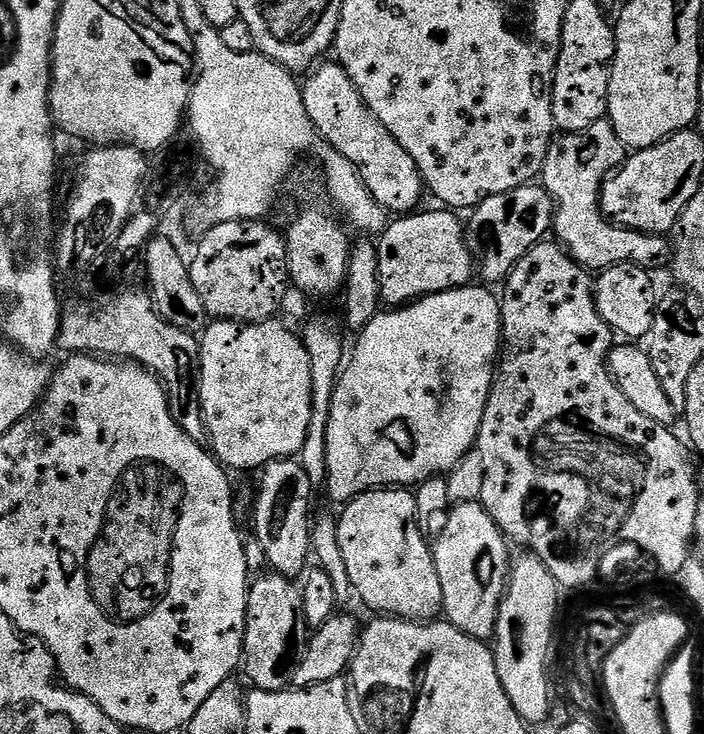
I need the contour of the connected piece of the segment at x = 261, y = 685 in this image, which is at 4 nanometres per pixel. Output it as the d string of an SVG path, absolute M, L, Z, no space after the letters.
M260 574L251 581L248 589L248 605L246 606L246 634L244 635L244 658L242 661L243 667L248 667L248 676L252 679L251 687L261 692L282 692L293 687L292 679L298 670L298 666L302 662L302 654L308 649L308 642L310 639L310 629L306 618L304 617L304 593L299 587L296 588L291 579L287 576L279 574Z

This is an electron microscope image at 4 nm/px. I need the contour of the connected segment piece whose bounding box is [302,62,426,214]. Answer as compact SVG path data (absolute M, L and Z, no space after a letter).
M338 62L331 63L321 63L302 84L306 114L310 114L310 122L314 122L319 139L327 147L338 150L342 158L354 162L362 182L366 182L370 194L385 212L415 213L421 207L420 199L426 196L426 185L414 158L364 105L362 94L358 94L354 82L350 82L346 70Z

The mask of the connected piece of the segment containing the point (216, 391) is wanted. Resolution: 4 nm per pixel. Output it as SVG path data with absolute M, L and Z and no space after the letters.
M276 318L262 324L216 320L199 337L202 414L210 451L225 469L260 470L272 460L287 460L303 450L311 416L311 364L303 339L291 331L295 332Z

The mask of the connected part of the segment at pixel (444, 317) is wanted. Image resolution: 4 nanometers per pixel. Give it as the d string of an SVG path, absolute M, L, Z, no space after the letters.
M465 286L451 288L445 292L435 292L429 296L422 296L419 300L413 300L410 304L396 306L391 310L381 310L355 337L356 349L353 352L351 349L346 360L346 367L339 374L330 406L328 437L326 438L326 470L328 471L326 491L328 490L330 499L347 502L354 496L360 496L363 492L371 492L378 488L419 486L432 477L451 473L452 469L475 449L476 439L482 426L482 414L488 405L488 395L498 367L498 357L502 347L502 329L500 300L497 293L495 296L492 293L495 291L488 286L472 287Z

